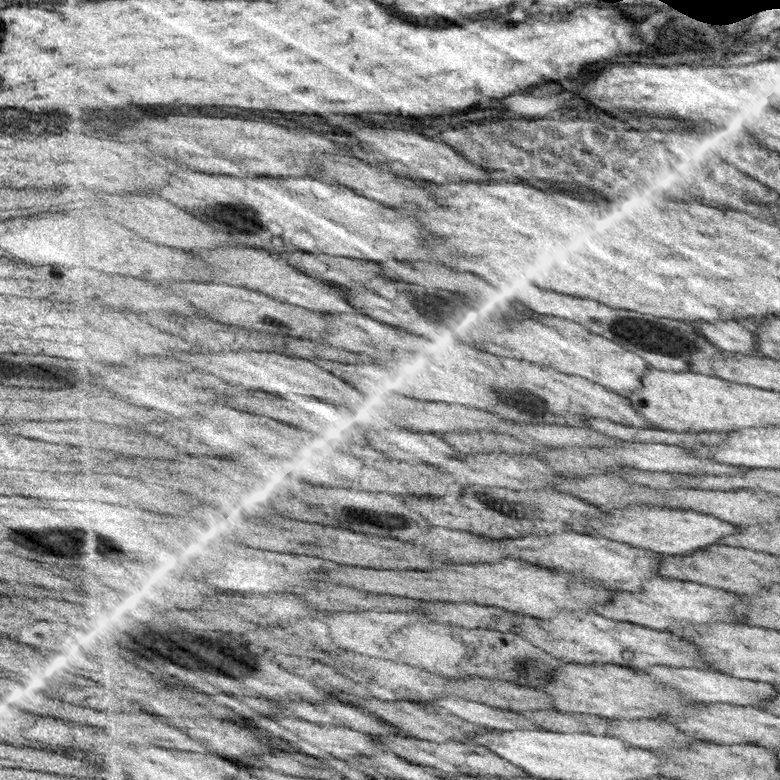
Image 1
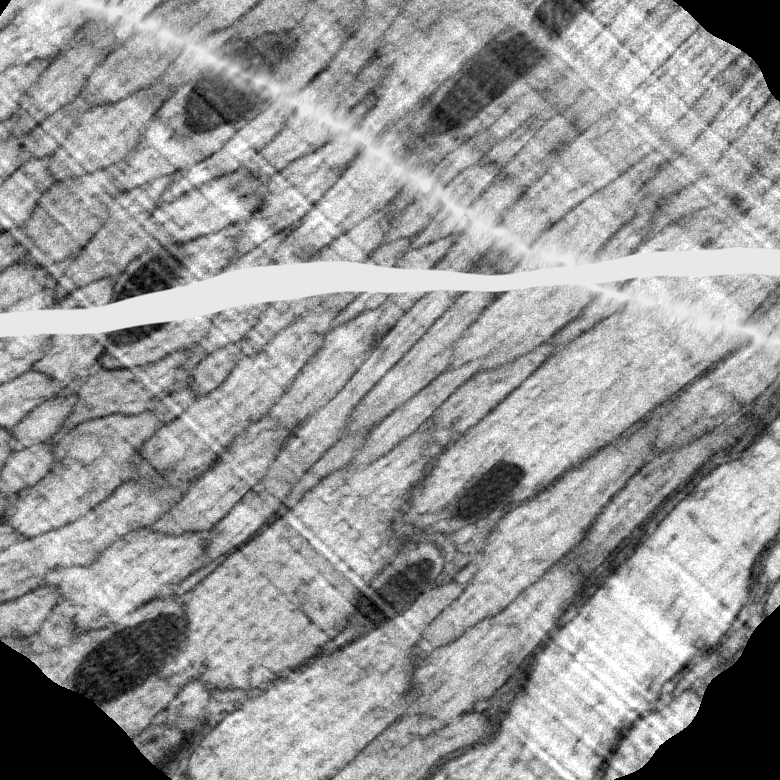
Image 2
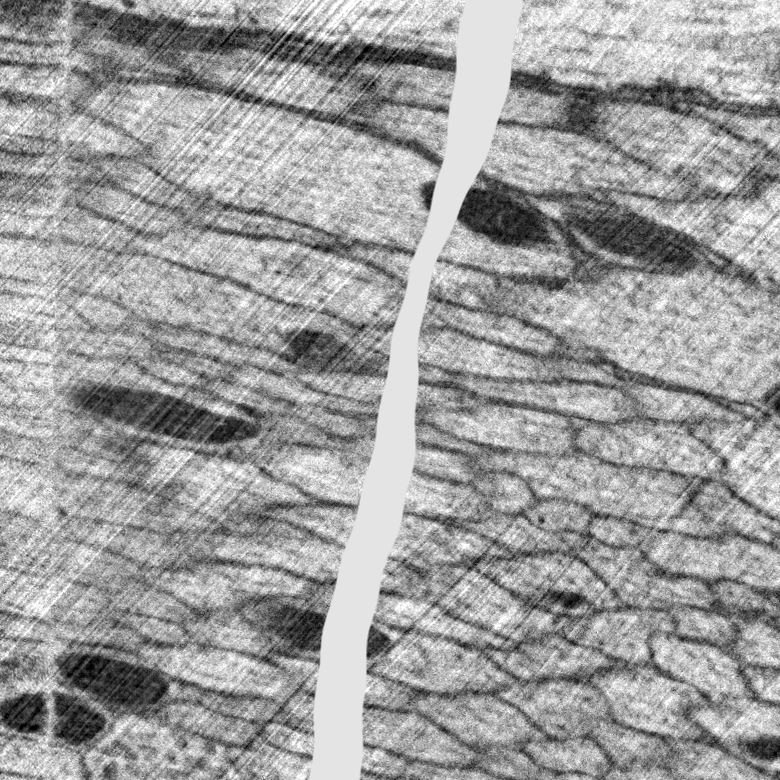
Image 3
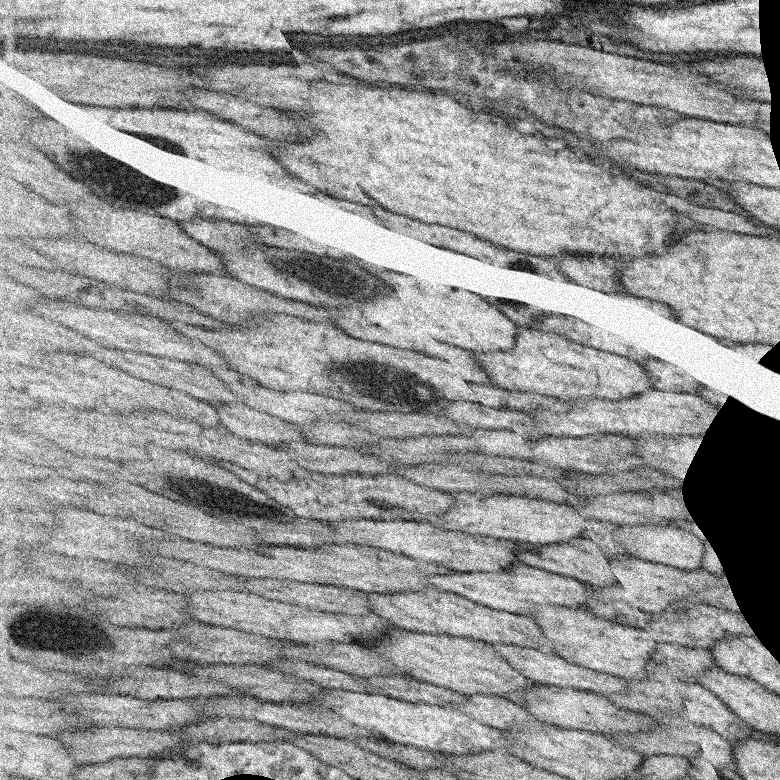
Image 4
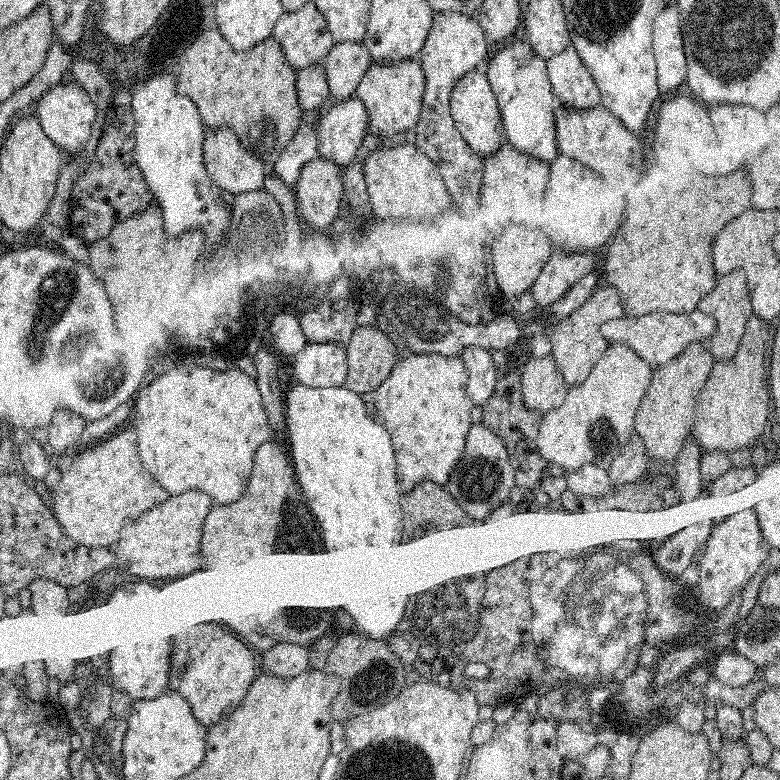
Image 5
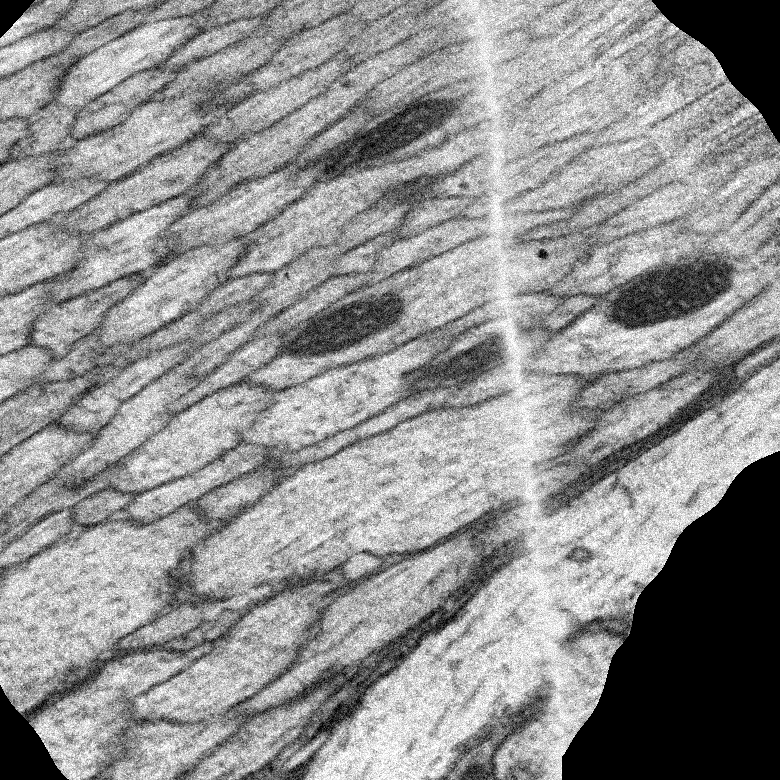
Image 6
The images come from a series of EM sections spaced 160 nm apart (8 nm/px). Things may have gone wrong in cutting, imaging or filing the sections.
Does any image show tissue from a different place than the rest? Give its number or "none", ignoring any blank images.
5

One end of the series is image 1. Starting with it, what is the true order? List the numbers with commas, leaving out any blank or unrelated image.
1, 4, 6, 3, 2

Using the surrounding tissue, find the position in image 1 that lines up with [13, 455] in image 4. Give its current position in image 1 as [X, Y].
[93, 499]

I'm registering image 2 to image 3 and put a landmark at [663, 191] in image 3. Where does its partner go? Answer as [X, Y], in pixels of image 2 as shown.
[394, 666]

